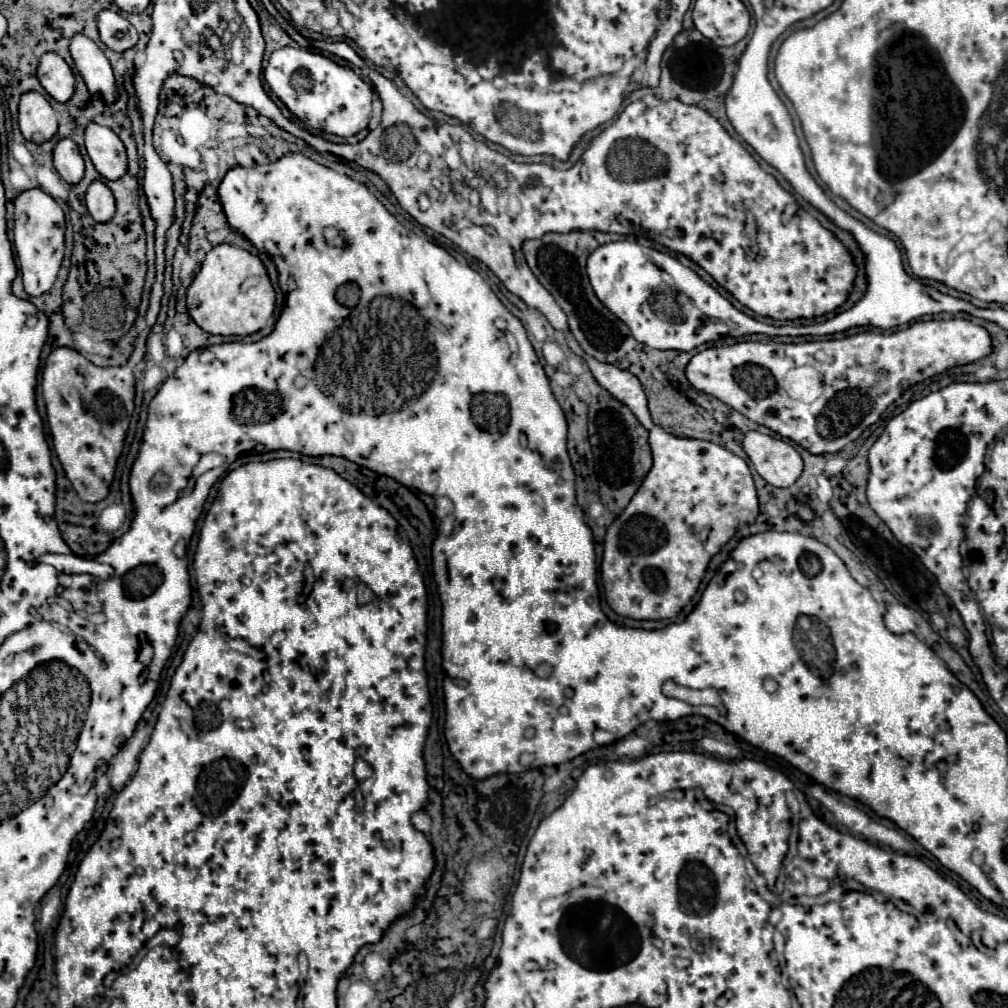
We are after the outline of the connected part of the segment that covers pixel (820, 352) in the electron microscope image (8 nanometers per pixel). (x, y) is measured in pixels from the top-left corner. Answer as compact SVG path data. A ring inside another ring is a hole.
M967 319L920 320L911 327L883 334L866 331L839 340L805 341L802 343L777 343L773 340L741 341L735 345L721 345L709 347L699 351L685 367L685 375L689 383L703 393L717 397L719 401L727 403L729 407L737 409L739 413L747 415L751 421L757 421L771 431L779 433L781 437L791 439L793 443L801 445L809 453L837 453L847 443L855 441L865 427L873 425L881 413L911 385L919 383L927 377L933 377L953 365L965 365L977 361L991 353L991 337L981 327ZM799 365L813 365L823 369L825 389L819 399L813 403L801 403L791 399L783 393L783 377L789 369Z

